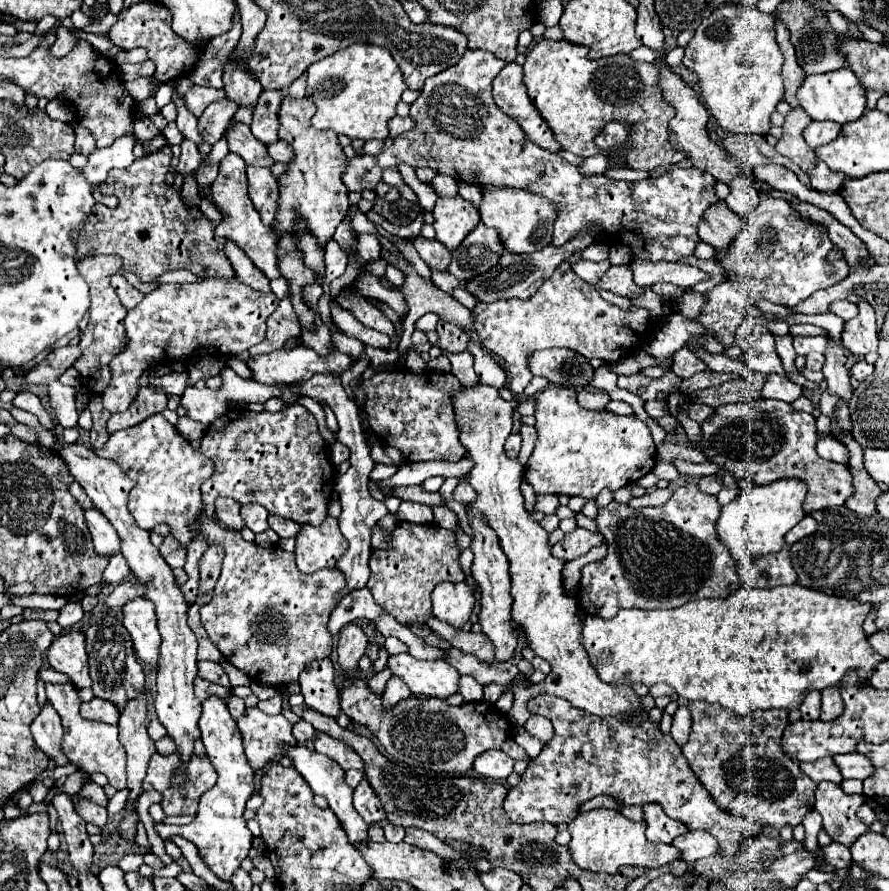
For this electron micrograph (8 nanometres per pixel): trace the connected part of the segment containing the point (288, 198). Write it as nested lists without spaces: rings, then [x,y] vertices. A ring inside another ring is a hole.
[[[285,95],[281,101],[281,107],[277,111],[279,117],[279,139],[287,141],[295,149],[295,161],[289,163],[287,173],[279,179],[279,213],[277,223],[273,225],[275,233],[279,235],[279,271],[289,283],[289,299],[299,315],[301,327],[309,329],[313,327],[313,311],[303,303],[301,291],[305,285],[315,283],[315,273],[303,265],[301,251],[297,251],[291,227],[295,219],[301,215],[309,223],[309,231],[317,237],[321,245],[331,241],[335,227],[341,223],[341,219],[349,213],[349,197],[347,187],[341,181],[341,173],[345,171],[347,157],[337,141],[335,131],[319,131],[311,125],[311,117],[315,115],[315,103],[309,101],[309,97],[295,99]]]

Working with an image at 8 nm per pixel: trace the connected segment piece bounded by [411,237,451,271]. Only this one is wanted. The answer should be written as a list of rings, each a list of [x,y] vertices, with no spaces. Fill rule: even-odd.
[[[417,237],[411,241],[417,249],[417,253],[421,255],[421,259],[431,267],[431,269],[437,269],[437,271],[447,271],[447,265],[449,265],[449,259],[451,259],[451,253],[445,249],[443,243],[437,243],[437,241],[427,241],[423,237]]]

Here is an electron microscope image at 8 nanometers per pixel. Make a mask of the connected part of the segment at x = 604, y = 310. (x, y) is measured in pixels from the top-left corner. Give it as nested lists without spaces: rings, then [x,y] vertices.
[[[561,263],[533,297],[477,303],[471,313],[481,345],[505,363],[511,377],[509,387],[515,395],[523,393],[529,383],[529,371],[521,371],[521,367],[527,367],[527,359],[533,351],[565,347],[577,351],[585,359],[597,357],[605,363],[615,363],[625,357],[625,327],[639,337],[647,337],[655,329],[647,309],[631,307],[625,311],[607,303],[593,285],[571,271],[569,263]]]

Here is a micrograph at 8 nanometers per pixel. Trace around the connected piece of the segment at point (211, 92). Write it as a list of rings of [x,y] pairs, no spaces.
[[[191,85],[191,89],[185,93],[185,103],[187,103],[187,109],[189,109],[195,117],[199,117],[209,103],[219,101],[219,99],[223,99],[223,97],[225,97],[225,91],[223,91],[223,89]]]

